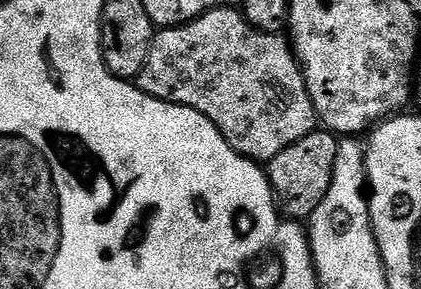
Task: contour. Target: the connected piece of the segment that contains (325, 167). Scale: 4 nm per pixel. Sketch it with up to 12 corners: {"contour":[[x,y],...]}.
{"contour":[[317,129],[272,157],[281,214],[306,221],[332,185],[339,136]]}

